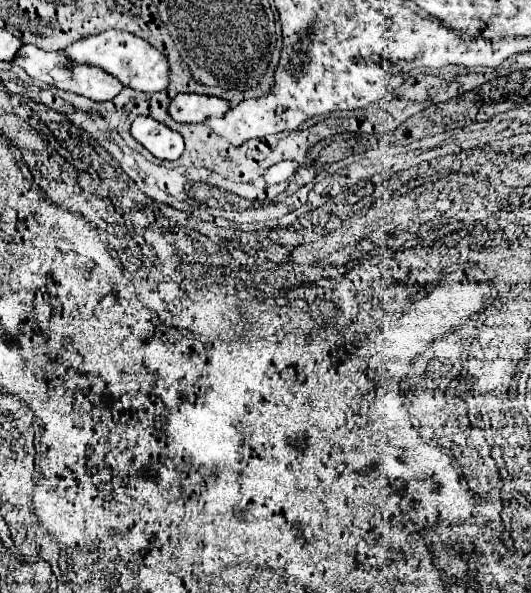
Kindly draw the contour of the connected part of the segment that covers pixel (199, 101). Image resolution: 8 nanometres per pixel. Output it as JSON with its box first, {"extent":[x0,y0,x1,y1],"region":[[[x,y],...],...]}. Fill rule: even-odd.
{"extent":[167,94,231,122],"region":[[[177,94],[167,112],[175,122],[201,122],[209,116],[223,116],[231,106],[227,100],[201,94]]]}

